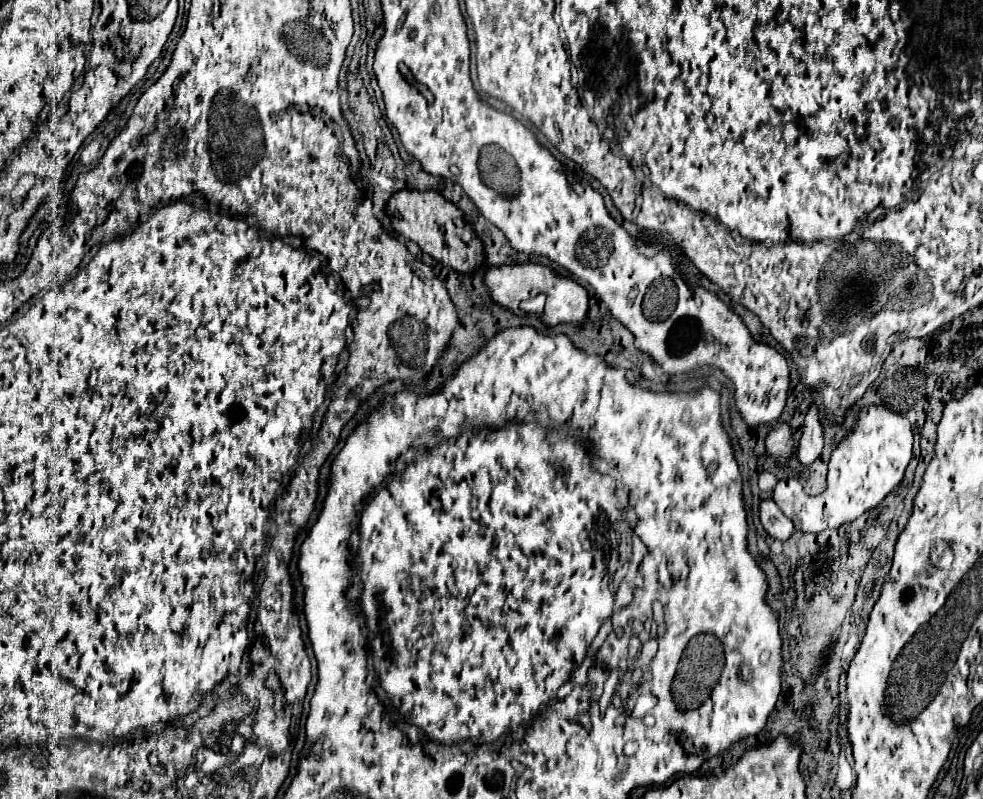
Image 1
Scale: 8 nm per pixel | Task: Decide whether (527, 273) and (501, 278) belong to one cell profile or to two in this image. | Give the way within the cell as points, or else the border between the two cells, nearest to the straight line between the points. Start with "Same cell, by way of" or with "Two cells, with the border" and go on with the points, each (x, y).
Same cell, by way of (514, 276)

